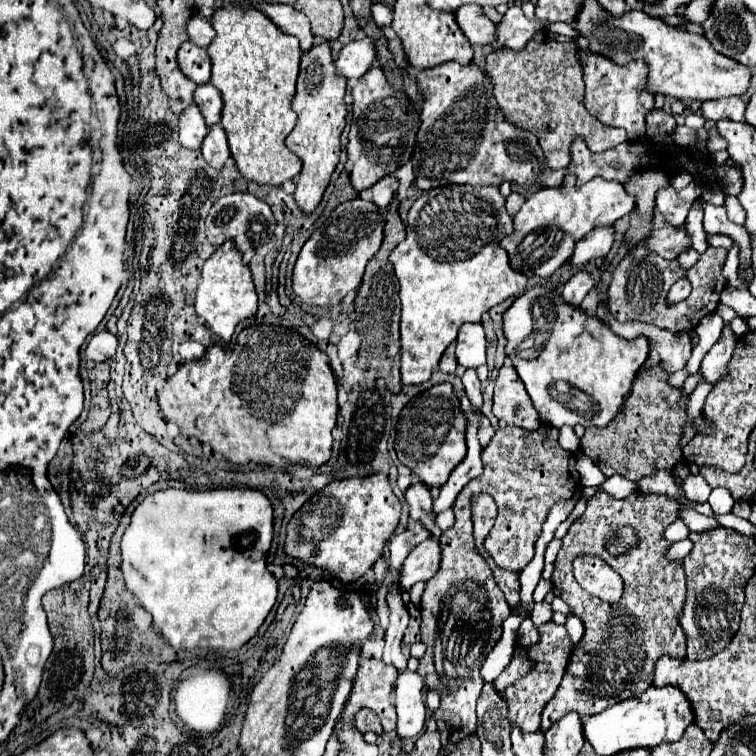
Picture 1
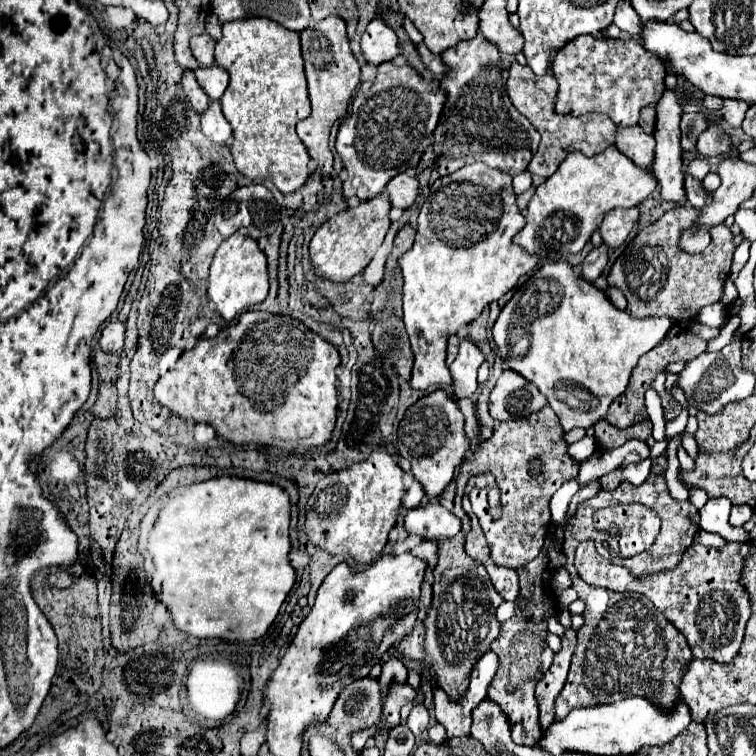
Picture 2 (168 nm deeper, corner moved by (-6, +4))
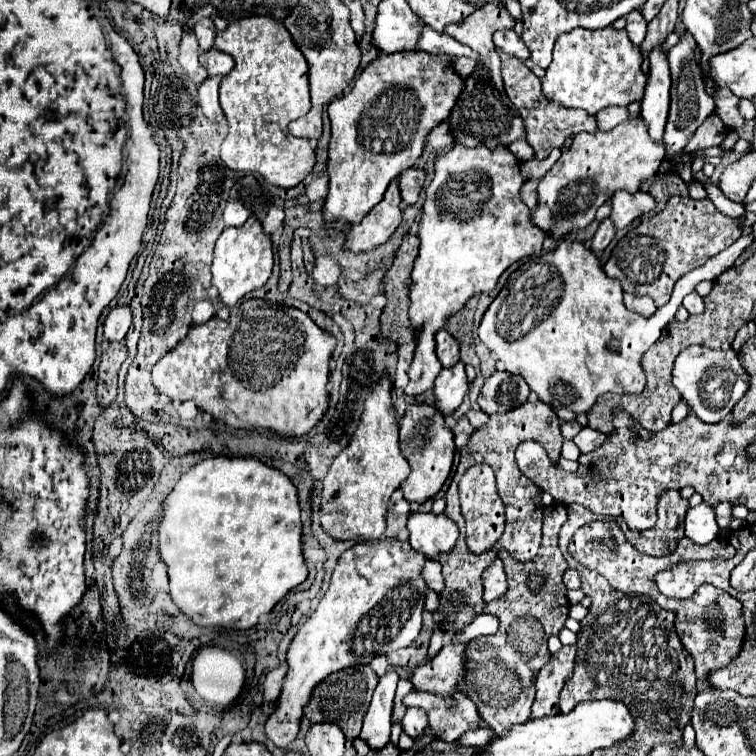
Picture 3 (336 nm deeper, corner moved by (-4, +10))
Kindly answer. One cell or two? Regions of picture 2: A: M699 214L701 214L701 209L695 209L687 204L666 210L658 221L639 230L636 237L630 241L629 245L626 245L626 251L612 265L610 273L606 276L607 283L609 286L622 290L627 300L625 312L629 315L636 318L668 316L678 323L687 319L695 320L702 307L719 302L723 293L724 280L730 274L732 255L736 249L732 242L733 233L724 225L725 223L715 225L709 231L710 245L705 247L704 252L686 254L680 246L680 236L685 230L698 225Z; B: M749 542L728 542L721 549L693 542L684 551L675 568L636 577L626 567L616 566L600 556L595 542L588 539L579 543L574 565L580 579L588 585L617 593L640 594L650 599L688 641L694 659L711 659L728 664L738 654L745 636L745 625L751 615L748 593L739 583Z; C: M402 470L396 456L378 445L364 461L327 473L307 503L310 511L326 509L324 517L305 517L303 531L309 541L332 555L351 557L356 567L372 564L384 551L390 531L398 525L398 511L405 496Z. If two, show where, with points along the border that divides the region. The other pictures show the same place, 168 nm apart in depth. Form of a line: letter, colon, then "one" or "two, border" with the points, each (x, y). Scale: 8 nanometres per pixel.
A: one
B: one
C: one

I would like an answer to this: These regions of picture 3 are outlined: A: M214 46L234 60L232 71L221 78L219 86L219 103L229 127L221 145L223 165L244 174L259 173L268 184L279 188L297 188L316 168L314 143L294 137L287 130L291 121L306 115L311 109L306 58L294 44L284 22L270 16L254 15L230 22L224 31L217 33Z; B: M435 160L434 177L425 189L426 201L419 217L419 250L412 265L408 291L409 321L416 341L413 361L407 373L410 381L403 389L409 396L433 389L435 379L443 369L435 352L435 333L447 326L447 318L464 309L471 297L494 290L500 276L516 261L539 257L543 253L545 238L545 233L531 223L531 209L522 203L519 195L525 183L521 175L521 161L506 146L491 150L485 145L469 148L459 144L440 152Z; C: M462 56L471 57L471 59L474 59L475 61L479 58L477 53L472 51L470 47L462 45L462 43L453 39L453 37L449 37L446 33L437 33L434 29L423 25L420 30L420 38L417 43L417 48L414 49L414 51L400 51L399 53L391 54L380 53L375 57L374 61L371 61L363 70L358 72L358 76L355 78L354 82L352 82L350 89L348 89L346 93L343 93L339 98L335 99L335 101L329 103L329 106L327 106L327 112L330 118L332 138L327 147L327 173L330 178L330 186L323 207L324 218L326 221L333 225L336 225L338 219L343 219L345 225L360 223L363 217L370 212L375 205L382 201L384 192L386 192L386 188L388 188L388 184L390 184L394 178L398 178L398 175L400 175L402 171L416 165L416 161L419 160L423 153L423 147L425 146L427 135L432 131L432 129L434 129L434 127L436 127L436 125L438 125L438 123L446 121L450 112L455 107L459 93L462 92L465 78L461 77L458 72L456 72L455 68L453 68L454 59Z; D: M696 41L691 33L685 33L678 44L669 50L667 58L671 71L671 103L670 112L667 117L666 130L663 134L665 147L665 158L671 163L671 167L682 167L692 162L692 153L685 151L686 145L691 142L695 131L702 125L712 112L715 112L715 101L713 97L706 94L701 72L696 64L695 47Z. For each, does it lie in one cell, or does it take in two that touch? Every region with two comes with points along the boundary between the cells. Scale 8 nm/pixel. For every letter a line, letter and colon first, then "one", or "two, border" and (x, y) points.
A: one
B: one
C: two, border (417, 48), (432, 53), (444, 53), (454, 58)
D: one

